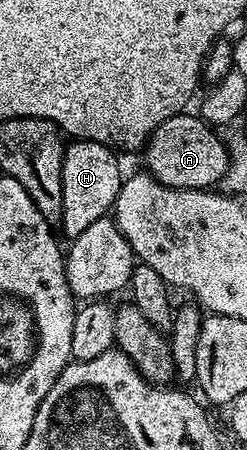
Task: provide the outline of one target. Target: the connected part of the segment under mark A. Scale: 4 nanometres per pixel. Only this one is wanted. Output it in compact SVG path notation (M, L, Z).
M183 113L168 117L144 144L145 170L153 179L176 189L213 188L221 184L228 169L229 153L223 136L197 114Z

